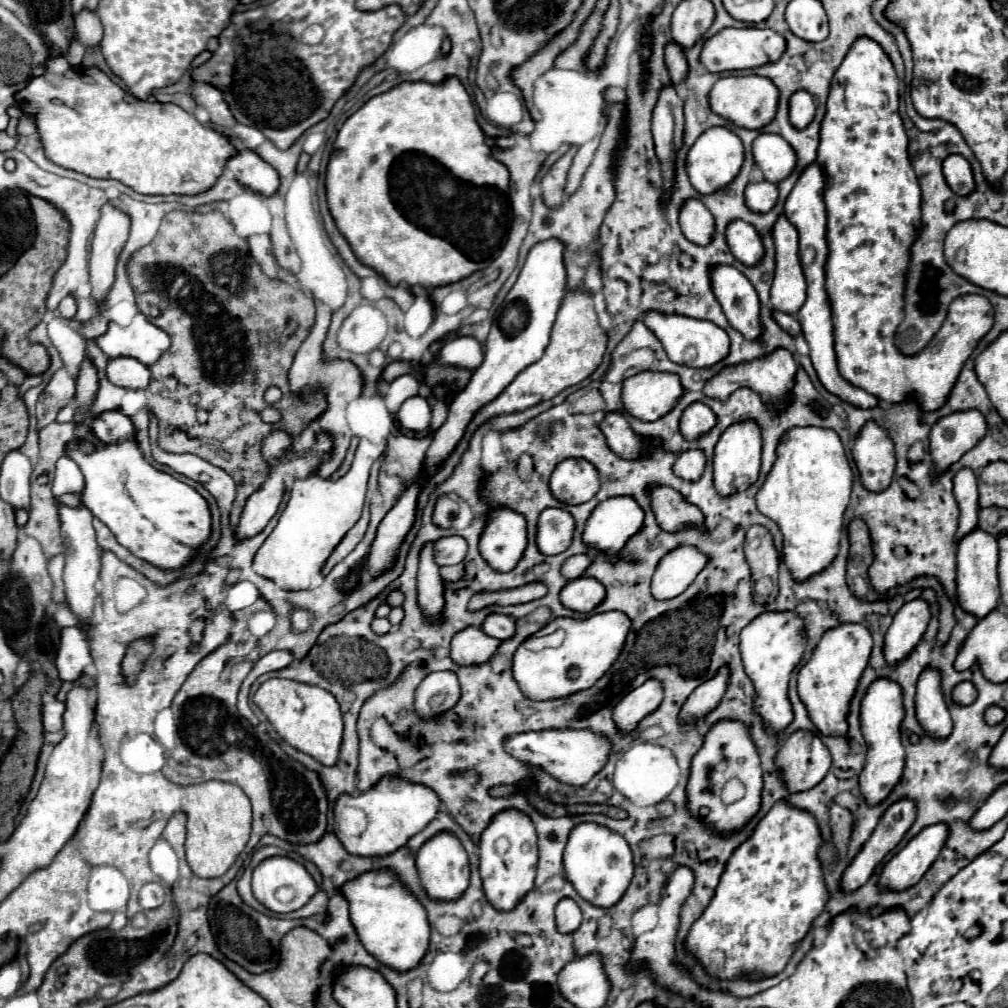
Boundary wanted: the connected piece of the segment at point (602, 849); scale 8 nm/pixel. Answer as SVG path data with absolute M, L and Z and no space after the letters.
M595 823L577 825L571 831L563 853L563 865L565 865L565 877L567 881L573 883L575 891L585 901L601 909L613 907L625 895L635 869L629 843L619 833L613 833Z

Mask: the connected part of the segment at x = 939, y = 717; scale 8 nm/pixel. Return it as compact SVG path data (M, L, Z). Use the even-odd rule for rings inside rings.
M925 669L925 673L921 673L915 703L917 721L921 723L927 735L937 739L945 739L951 735L953 723L939 687L939 673L935 669Z

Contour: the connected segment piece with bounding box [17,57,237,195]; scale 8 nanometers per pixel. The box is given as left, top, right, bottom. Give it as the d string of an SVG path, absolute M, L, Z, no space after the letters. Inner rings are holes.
M67 57L49 59L49 69L43 77L35 77L29 85L17 93L19 101L27 101L21 109L35 113L37 129L45 155L77 173L97 179L117 179L129 185L137 193L145 195L199 195L209 191L223 175L227 161L237 155L231 139L209 125L201 125L191 113L173 103L149 103L139 101L131 93L117 87L99 69L75 71Z

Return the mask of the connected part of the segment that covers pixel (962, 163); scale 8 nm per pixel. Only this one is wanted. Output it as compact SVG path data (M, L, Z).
M949 155L943 163L945 181L951 183L953 193L967 197L975 191L975 179L971 173L971 165L963 155Z

